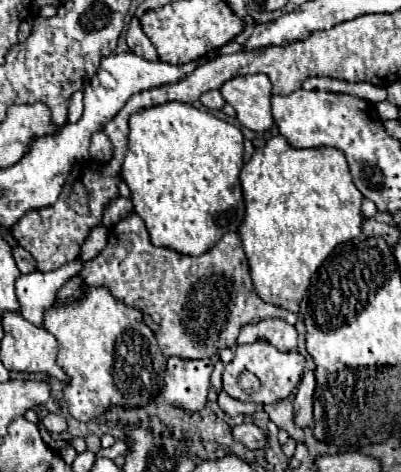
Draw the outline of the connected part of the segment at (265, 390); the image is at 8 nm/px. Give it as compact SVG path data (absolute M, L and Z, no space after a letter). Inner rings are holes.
M257 340L253 344L241 344L235 348L235 356L229 364L225 364L225 372L223 372L223 392L227 392L229 396L243 400L243 402L255 402L255 404L275 404L281 402L285 398L289 398L289 394L293 392L293 388L301 382L305 370L305 356L299 354L297 350L291 352L281 352L275 346L269 346L269 342L265 340ZM243 372L253 372L261 386L255 394L247 394L241 390L239 386L239 374Z

